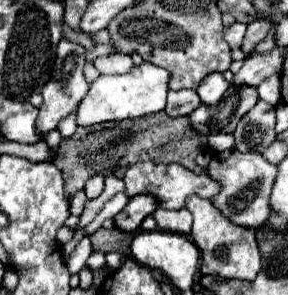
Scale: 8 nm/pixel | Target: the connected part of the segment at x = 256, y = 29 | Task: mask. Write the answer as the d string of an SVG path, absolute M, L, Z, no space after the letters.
M257 19L254 22L251 22L247 25L246 36L244 36L244 40L242 40L242 50L244 50L244 54L248 54L256 44L260 44L262 40L264 40L264 36L266 36L266 32L269 32L271 29L272 22Z

